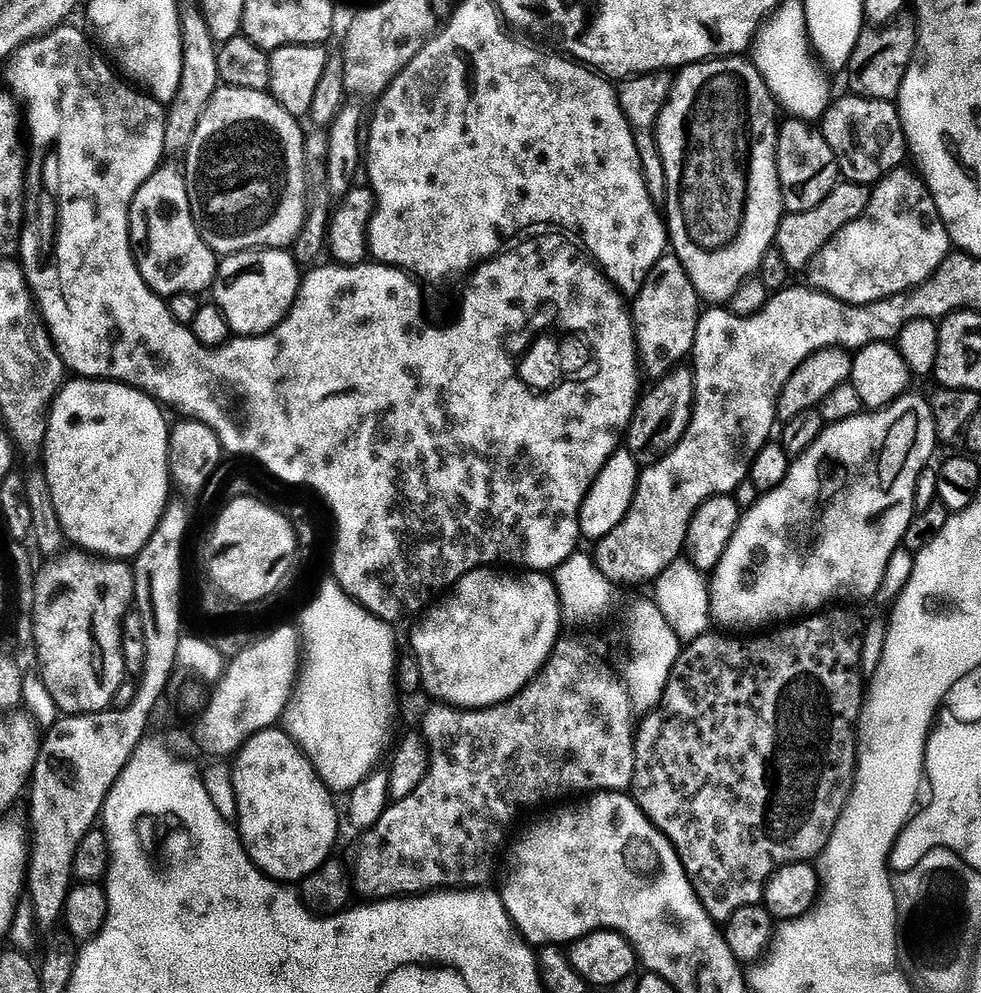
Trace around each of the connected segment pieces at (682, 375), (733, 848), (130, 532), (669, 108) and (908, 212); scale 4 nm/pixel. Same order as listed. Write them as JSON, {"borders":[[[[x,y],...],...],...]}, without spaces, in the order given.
{"borders":[[[[677,366],[651,385],[648,393],[641,395],[628,423],[627,451],[641,457],[659,458],[675,446],[686,434],[692,421],[692,406],[696,402],[696,373],[691,367]]],[[[824,610],[795,622],[785,623],[777,627],[780,628],[777,632],[749,635],[752,636],[749,640],[739,640],[736,637],[739,635],[721,634],[712,630],[685,643],[678,662],[674,662],[674,670],[670,670],[668,685],[659,706],[647,713],[641,719],[644,720],[641,724],[639,721],[638,731],[635,733],[636,769],[630,796],[646,814],[649,822],[676,849],[696,896],[715,922],[726,922],[738,910],[760,904],[764,898],[765,884],[779,868],[819,858],[830,842],[830,834],[834,834],[834,826],[838,826],[838,818],[842,818],[842,810],[852,792],[852,784],[856,780],[858,725],[866,699],[866,688],[860,671],[864,633],[862,620],[860,622],[854,613],[832,611]]],[[[72,378],[56,395],[48,413],[48,433],[42,449],[42,475],[64,535],[77,549],[93,556],[128,562],[141,552],[160,525],[164,510],[170,504],[170,420],[164,417],[163,411],[165,409],[145,392],[139,392],[129,384],[117,384],[114,380]]],[[[717,58],[714,60],[701,60],[698,64],[690,64],[687,68],[679,69],[678,75],[673,79],[672,92],[668,96],[666,106],[656,123],[656,145],[662,158],[662,166],[666,170],[666,186],[668,194],[666,205],[666,227],[671,251],[682,262],[694,290],[700,295],[701,301],[712,306],[720,306],[731,301],[735,292],[743,286],[749,277],[755,277],[760,270],[763,256],[773,247],[776,231],[780,228],[780,221],[786,215],[780,179],[776,170],[776,133],[778,131],[778,105],[772,96],[772,91],[766,86],[762,74],[756,65],[748,58]]],[[[901,166],[885,176],[871,189],[872,197],[866,210],[854,222],[850,222],[818,253],[806,269],[811,287],[817,292],[825,292],[843,304],[873,304],[879,300],[889,300],[911,288],[926,282],[942,266],[944,259],[953,251],[952,239],[948,237],[946,226],[938,214],[938,206],[924,185],[924,177],[911,167]]]]}

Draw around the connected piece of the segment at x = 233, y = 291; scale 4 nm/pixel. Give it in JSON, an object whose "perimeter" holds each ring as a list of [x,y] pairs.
{"perimeter":[[[265,248],[251,252],[235,252],[233,256],[223,257],[215,269],[216,283],[214,285],[214,303],[220,307],[222,314],[226,314],[226,322],[230,322],[233,333],[237,337],[264,336],[272,329],[283,324],[292,304],[300,295],[301,269],[291,251],[278,248]]]}

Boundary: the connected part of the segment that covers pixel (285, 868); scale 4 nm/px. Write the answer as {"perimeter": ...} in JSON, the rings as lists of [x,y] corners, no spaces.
{"perimeter":[[[273,726],[250,737],[230,764],[238,798],[238,831],[248,857],[267,876],[281,882],[303,882],[333,855],[340,824],[332,805],[333,793],[291,735],[280,730]]]}

